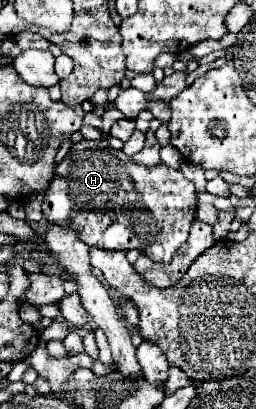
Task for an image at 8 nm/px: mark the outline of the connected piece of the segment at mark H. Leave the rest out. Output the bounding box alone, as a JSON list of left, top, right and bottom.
[43,139,195,263]

